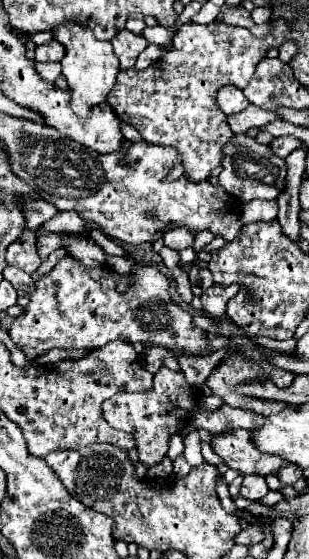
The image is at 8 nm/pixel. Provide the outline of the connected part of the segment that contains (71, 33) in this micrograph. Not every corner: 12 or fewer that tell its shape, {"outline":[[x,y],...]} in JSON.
{"outline":[[79,25],[53,37],[61,65],[71,109],[89,117],[113,91],[119,59],[109,41]]}

